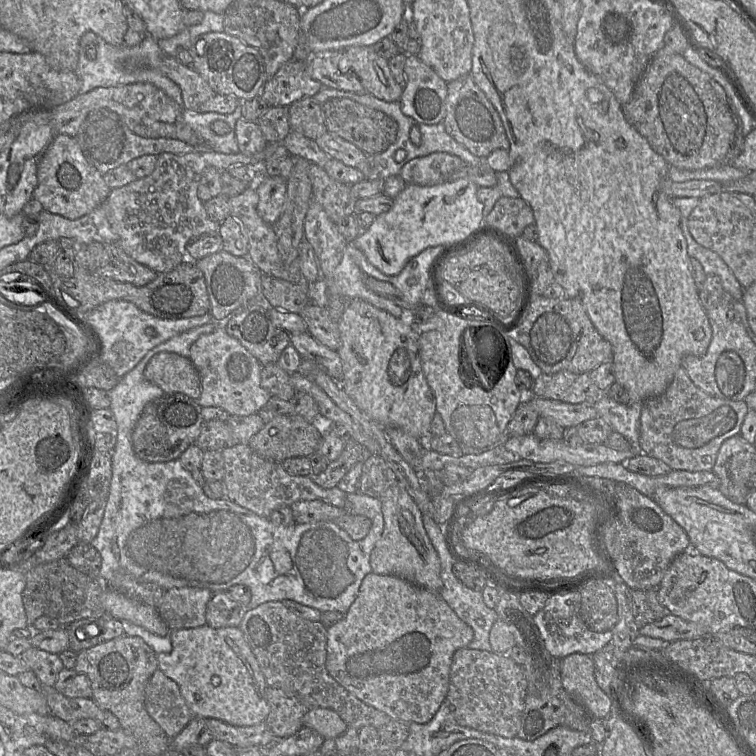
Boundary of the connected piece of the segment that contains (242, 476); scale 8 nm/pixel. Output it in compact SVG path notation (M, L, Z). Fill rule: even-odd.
M238 443L222 450L224 460L224 477L222 483L226 488L227 498L256 515L269 518L277 508L291 506L302 500L321 500L338 508L345 508L347 493L338 487L324 489L318 486L310 476L293 476L288 474L281 463L257 455L248 444Z

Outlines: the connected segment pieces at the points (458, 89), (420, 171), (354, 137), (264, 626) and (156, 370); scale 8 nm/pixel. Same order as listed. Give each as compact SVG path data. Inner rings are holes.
M470 74L447 83L446 115L442 123L447 133L475 156L487 158L495 149L509 152L510 143L501 118Z
M434 152L407 162L399 176L407 184L430 186L449 181L451 175L468 165L461 158L446 152Z
M332 98L326 101L322 108L326 131L352 143L370 157L384 152L397 139L397 121L382 111L348 98Z
M269 601L256 608L247 609L239 625L244 637L256 657L265 677L266 685L280 688L298 698L308 710L312 708L328 708L335 711L347 726L360 729L373 726L379 729L392 720L387 714L365 704L348 692L328 673L325 667L327 627L320 620L310 621L290 611L281 601Z
M159 352L148 362L144 377L164 393L182 393L197 400L200 378L189 358L174 352Z

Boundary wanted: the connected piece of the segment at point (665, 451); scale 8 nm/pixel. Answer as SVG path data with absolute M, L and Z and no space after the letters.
M681 366L661 395L642 402L638 451L663 461L672 470L710 471L722 443L740 434L748 411L744 401L716 398L698 388Z

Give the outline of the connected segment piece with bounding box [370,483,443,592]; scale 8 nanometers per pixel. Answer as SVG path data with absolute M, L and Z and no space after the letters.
M398 483L393 484L380 498L384 528L370 554L372 572L394 575L431 591L440 591L440 561L423 525L422 513Z

